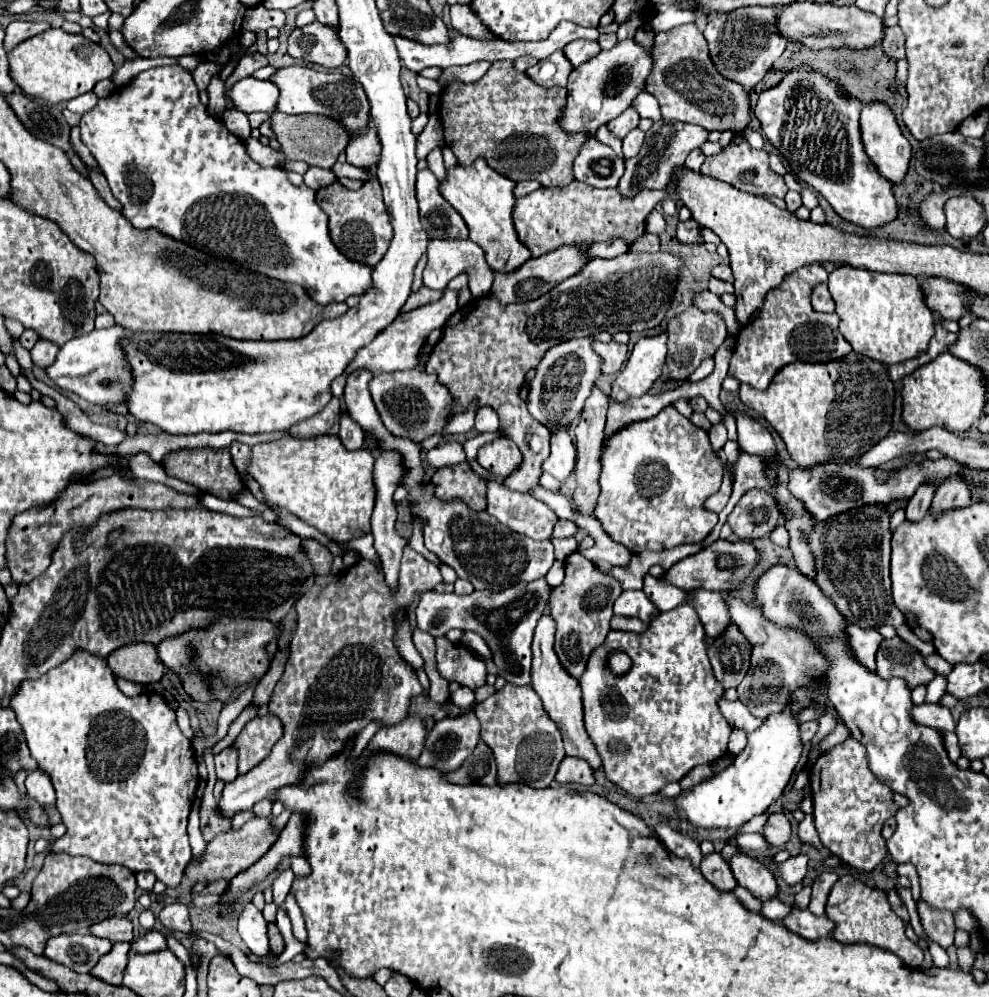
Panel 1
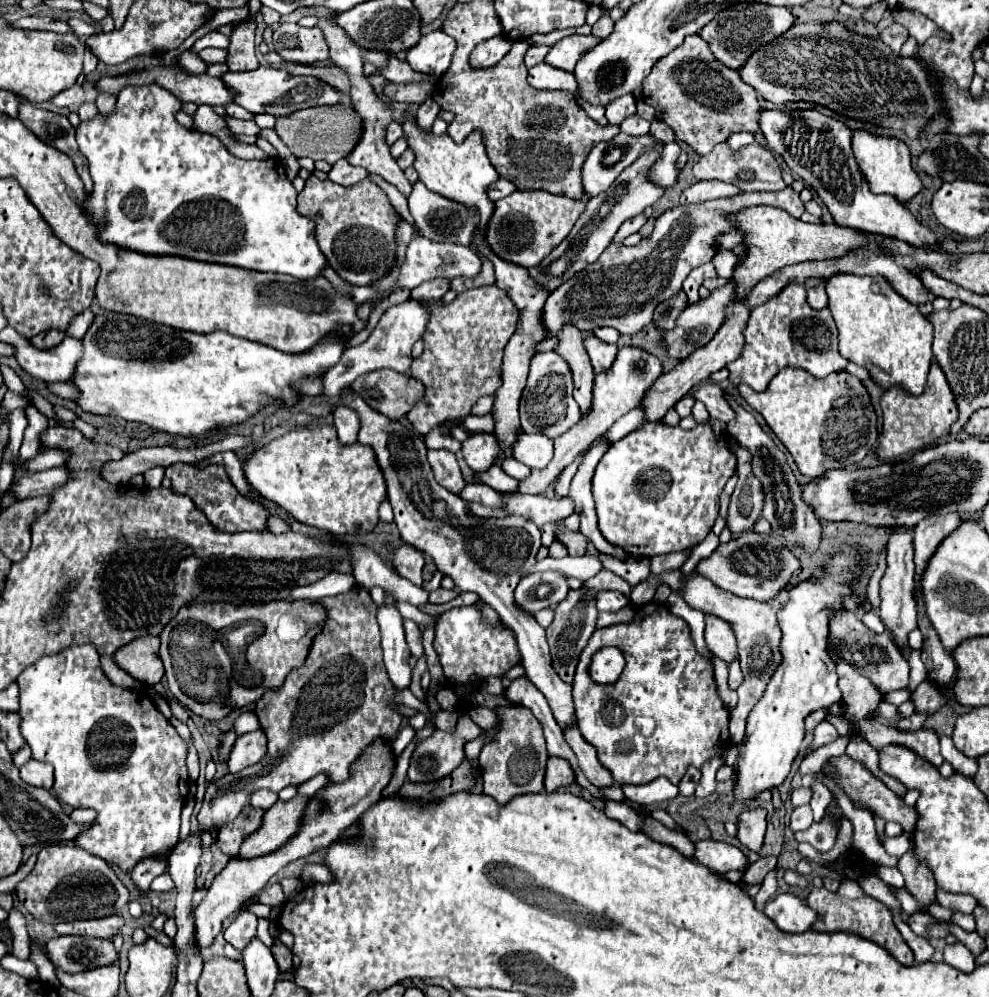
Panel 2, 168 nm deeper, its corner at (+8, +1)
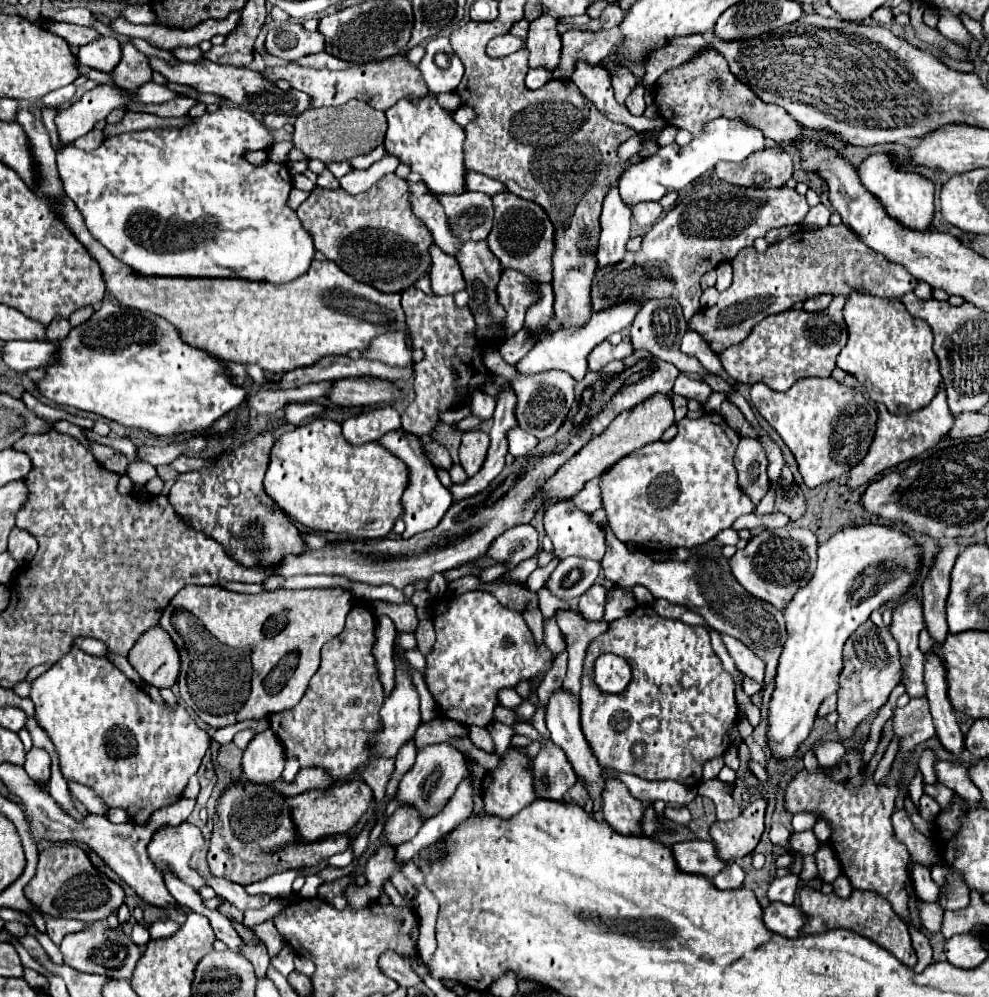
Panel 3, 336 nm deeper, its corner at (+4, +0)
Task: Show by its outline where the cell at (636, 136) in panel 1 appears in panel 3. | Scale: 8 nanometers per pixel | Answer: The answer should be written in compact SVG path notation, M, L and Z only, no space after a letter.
M640 84L636 86L636 92L632 92L632 96L628 96L626 108L634 116L644 116L644 88Z

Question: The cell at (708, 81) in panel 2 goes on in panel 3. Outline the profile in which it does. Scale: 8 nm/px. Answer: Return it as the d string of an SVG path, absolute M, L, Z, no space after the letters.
M704 48L688 62L666 70L654 84L654 100L658 104L658 112L662 120L680 130L688 130L692 136L704 132L704 124L714 116L730 116L752 124L764 132L766 138L776 142L792 142L804 138L800 132L800 124L784 112L784 108L776 104L762 102L746 84L742 84L728 68L724 56L716 48Z

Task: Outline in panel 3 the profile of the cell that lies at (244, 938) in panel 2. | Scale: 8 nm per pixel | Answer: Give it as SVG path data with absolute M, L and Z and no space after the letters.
M256 936L256 944L242 942L242 946L244 948L240 948L240 954L244 954L252 962L252 966L254 966L254 970L256 970L258 976L264 976L266 970L268 970L268 964L270 964L270 956L266 952L264 942Z

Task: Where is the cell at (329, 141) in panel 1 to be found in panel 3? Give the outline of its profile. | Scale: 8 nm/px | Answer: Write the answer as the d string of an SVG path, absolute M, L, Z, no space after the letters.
M350 100L342 106L330 106L330 108L310 108L304 114L300 114L294 122L292 142L298 150L306 154L306 158L328 162L342 162L352 160L358 154L368 154L378 144L384 142L384 112L374 110L370 104L364 104L360 100Z

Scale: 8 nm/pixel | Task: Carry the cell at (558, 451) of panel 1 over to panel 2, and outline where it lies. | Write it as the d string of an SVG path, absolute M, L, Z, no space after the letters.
M520 435L512 447L512 455L530 469L544 469L552 459L552 439L544 435Z

